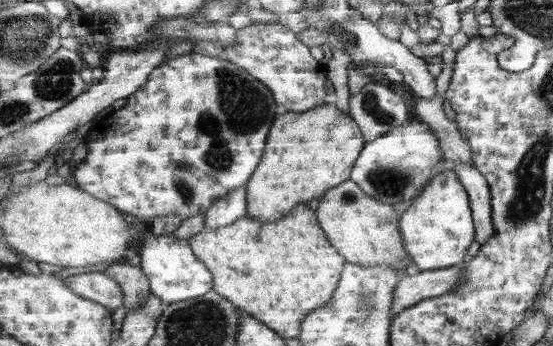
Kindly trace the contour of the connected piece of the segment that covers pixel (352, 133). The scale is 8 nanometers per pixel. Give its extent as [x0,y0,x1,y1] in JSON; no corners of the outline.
[248,102,367,222]

